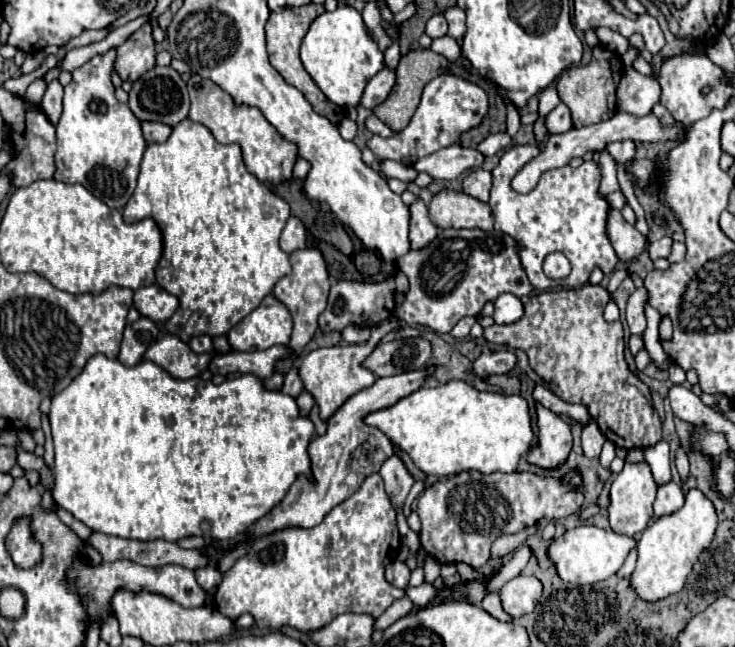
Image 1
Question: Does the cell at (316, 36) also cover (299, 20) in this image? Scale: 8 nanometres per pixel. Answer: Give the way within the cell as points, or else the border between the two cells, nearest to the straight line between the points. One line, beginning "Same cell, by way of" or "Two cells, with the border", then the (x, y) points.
Two cells, with the border (326, 10), (311, 23), (300, 48), (300, 58), (307, 73), (311, 75), (311, 79), (315, 81), (317, 87), (323, 91)

